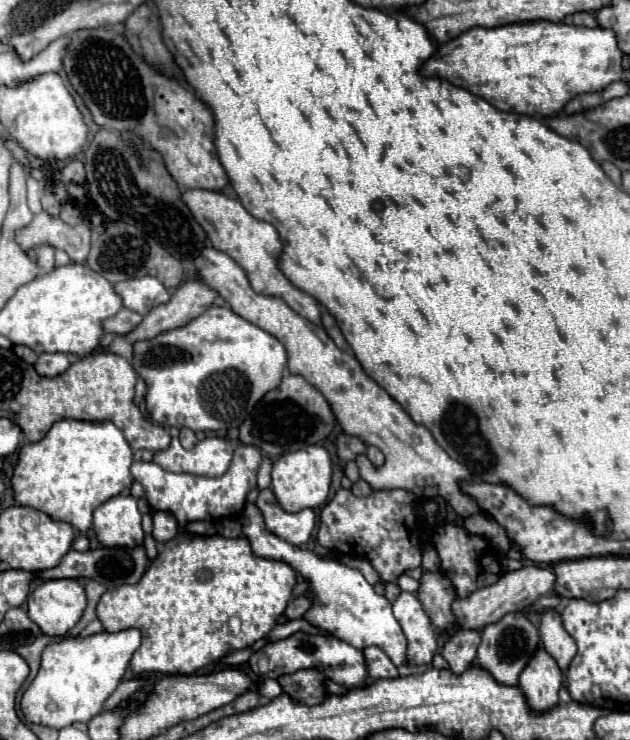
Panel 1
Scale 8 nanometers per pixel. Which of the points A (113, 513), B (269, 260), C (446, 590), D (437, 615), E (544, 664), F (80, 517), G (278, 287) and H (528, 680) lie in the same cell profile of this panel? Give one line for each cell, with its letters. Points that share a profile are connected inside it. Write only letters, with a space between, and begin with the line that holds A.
A
B G
C D
E H
F

